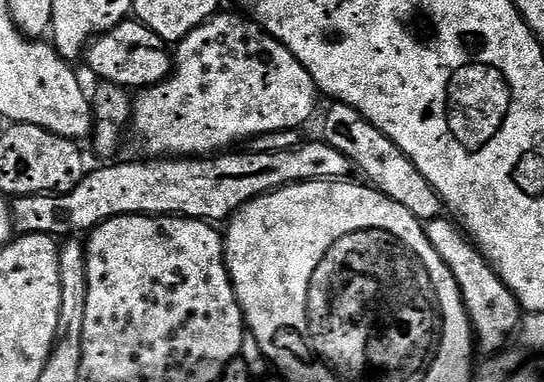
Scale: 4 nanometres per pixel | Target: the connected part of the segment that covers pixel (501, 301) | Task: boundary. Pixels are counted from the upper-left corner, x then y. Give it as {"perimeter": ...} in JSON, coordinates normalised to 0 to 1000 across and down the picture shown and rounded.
{"perimeter":[[[809,560],[783,579],[781,594],[789,634],[811,665],[811,675],[825,696],[833,728],[842,738],[858,804],[858,827],[866,838],[871,877],[877,882],[877,911],[895,927],[917,927],[932,901],[932,887],[949,877],[958,848],[958,798],[943,772],[936,749],[917,715],[903,699],[888,662],[862,626],[857,605],[835,573],[820,576]]]}

